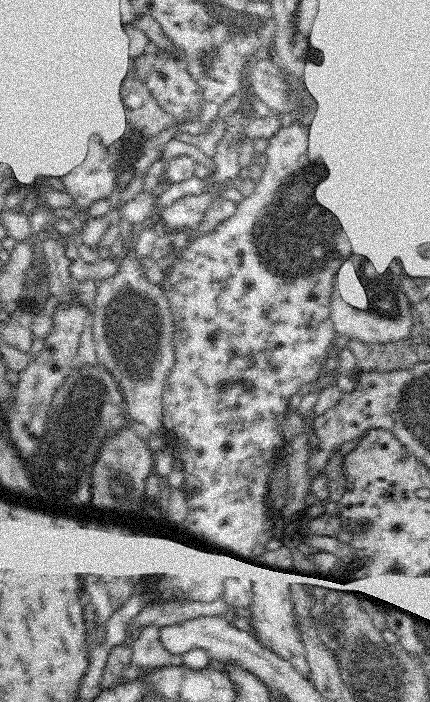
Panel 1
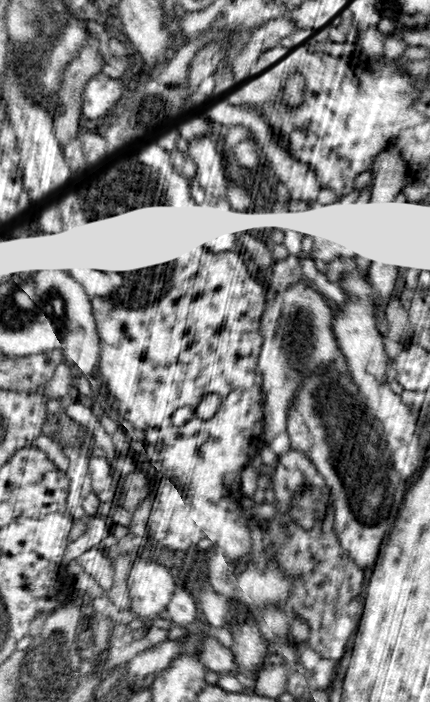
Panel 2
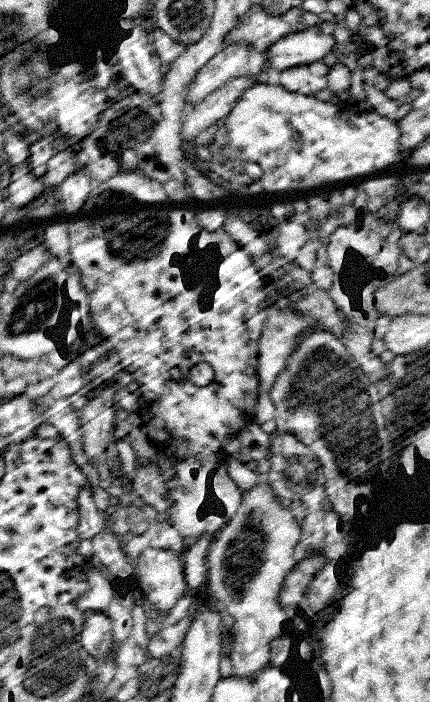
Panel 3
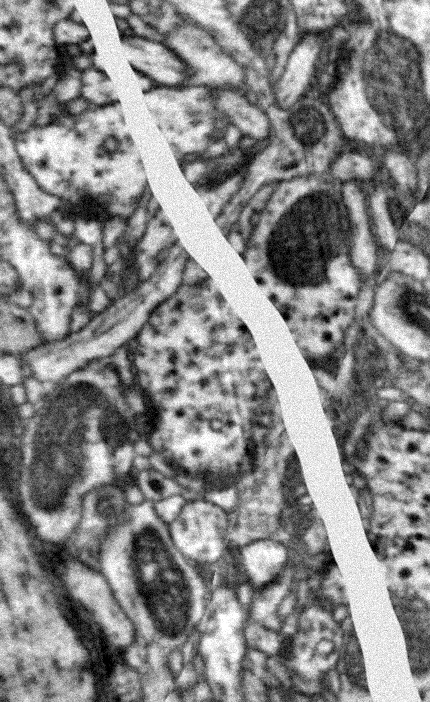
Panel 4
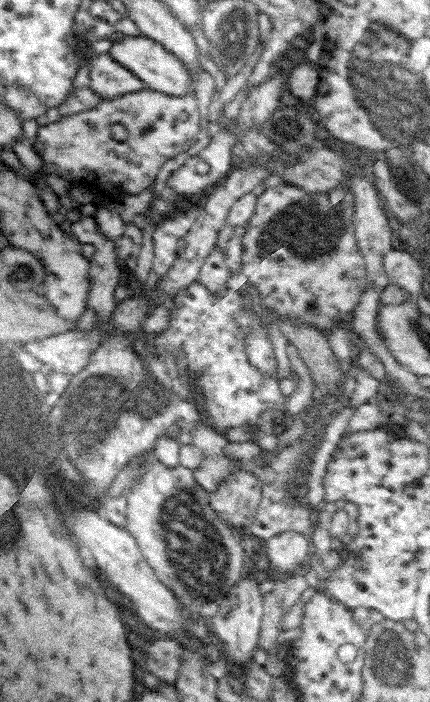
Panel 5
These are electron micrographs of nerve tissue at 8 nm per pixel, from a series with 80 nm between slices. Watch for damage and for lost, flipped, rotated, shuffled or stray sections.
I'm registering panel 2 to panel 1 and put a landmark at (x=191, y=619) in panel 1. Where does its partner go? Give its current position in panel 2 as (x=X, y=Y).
(x=233, y=645)

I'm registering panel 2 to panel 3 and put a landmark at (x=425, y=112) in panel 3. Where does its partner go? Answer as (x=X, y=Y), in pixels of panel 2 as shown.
(x=426, y=75)

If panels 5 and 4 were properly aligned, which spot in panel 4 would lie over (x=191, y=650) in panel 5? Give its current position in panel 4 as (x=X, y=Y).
(x=159, y=683)

